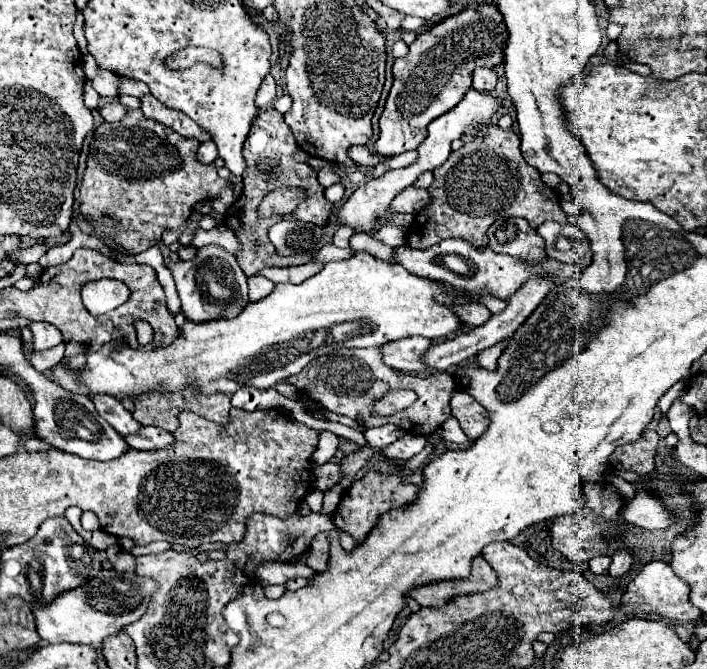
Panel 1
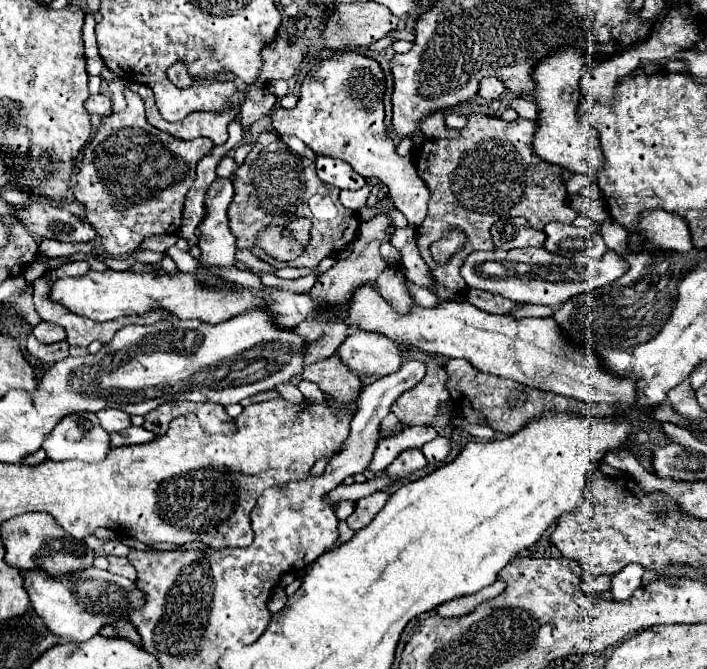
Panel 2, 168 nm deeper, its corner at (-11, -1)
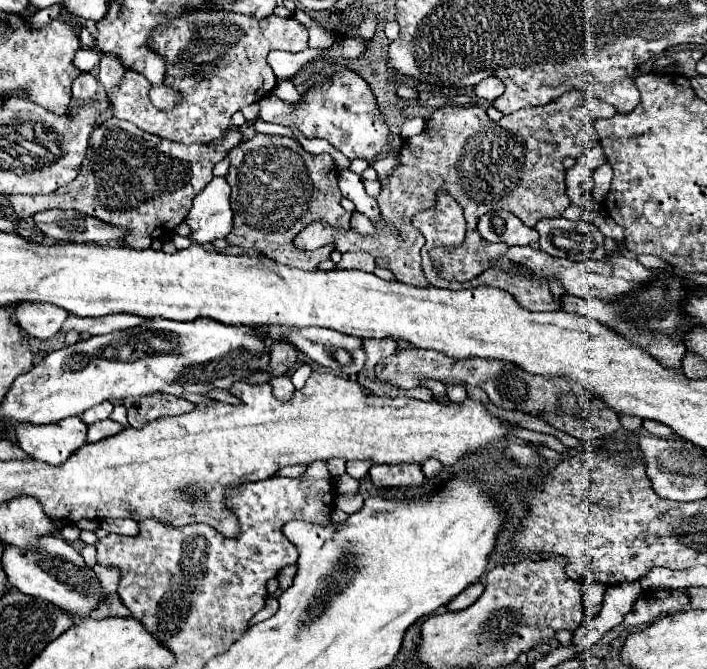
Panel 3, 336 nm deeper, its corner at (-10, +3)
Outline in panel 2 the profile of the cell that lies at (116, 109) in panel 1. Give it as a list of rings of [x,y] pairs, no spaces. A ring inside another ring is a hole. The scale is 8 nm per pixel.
[[[98,93],[98,95],[90,95],[90,99],[86,101],[86,109],[88,113],[92,115],[102,115],[102,117],[108,117],[112,113],[112,99]]]

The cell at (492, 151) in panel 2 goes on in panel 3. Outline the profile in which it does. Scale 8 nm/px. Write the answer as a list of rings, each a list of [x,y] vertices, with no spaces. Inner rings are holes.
[[[569,91],[569,93],[561,95],[557,101],[545,105],[545,107],[519,109],[511,115],[501,117],[499,121],[491,121],[487,117],[485,109],[479,107],[479,105],[441,107],[429,117],[429,121],[427,121],[421,135],[415,135],[415,137],[403,141],[403,147],[399,151],[399,161],[393,167],[391,177],[387,177],[387,179],[379,177],[381,195],[377,197],[377,203],[379,203],[381,221],[373,223],[377,227],[375,235],[361,235],[355,229],[347,229],[347,231],[345,229],[333,229],[325,221],[313,221],[305,229],[301,229],[301,233],[295,237],[293,243],[295,243],[295,247],[305,249],[305,251],[313,251],[313,249],[323,247],[327,243],[333,243],[339,253],[367,251],[375,257],[379,267],[385,267],[385,269],[393,271],[397,281],[409,283],[409,285],[415,285],[415,287],[429,285],[423,271],[421,271],[422,258],[421,253],[419,253],[425,244],[425,238],[421,231],[417,231],[411,225],[411,215],[421,211],[423,207],[435,205],[437,191],[447,189],[455,197],[455,201],[463,207],[463,215],[465,215],[465,221],[467,221],[467,235],[465,235],[463,245],[459,245],[459,247],[437,247],[430,252],[430,255],[441,279],[469,281],[469,279],[481,275],[485,269],[489,269],[491,261],[495,261],[504,255],[509,248],[503,242],[489,244],[483,240],[483,237],[479,237],[479,233],[477,233],[479,217],[485,215],[487,211],[507,209],[507,211],[515,213],[527,227],[533,227],[543,217],[563,215],[563,211],[571,203],[569,197],[565,195],[567,187],[565,187],[565,169],[563,169],[563,163],[561,163],[563,157],[577,159],[577,157],[585,155],[591,147],[595,147],[599,143],[595,121],[613,117],[615,113],[617,113],[615,107],[607,105],[605,101],[591,99],[591,97],[581,95],[577,91]]]

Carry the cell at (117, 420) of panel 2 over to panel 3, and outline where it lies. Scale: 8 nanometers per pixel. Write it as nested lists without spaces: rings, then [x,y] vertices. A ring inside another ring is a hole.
[[[103,401],[103,403],[99,403],[99,405],[95,405],[95,407],[87,409],[87,411],[83,411],[83,413],[79,415],[79,419],[81,419],[83,423],[91,425],[91,423],[95,423],[95,421],[109,419],[111,411],[113,411],[113,403],[111,403],[111,401]]]

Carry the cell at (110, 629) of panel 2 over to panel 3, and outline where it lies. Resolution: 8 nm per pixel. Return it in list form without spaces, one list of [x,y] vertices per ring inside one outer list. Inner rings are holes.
[[[109,595],[107,601],[103,601],[103,605],[99,605],[99,609],[93,609],[89,613],[91,619],[105,619],[105,617],[129,617],[131,611],[121,603],[121,599],[117,595]]]

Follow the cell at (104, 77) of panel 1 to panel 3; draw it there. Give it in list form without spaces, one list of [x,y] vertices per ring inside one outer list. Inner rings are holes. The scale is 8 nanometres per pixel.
[[[109,117],[107,121],[103,121],[101,125],[97,125],[93,129],[91,139],[89,139],[89,155],[85,157],[79,177],[75,181],[71,181],[65,187],[59,187],[55,193],[49,193],[49,195],[5,195],[5,197],[11,203],[11,207],[19,219],[27,219],[27,217],[35,215],[37,211],[47,211],[47,209],[55,209],[55,207],[75,209],[79,213],[97,217],[109,225],[115,225],[115,227],[121,227],[123,231],[127,231],[127,237],[125,237],[127,247],[147,249],[147,247],[151,247],[153,239],[165,237],[187,217],[193,197],[197,193],[201,193],[201,189],[205,189],[209,185],[209,181],[214,178],[211,173],[213,165],[217,161],[225,159],[227,153],[235,145],[241,143],[241,137],[243,135],[237,129],[231,129],[221,141],[215,143],[181,145],[181,143],[153,137],[127,121]]]

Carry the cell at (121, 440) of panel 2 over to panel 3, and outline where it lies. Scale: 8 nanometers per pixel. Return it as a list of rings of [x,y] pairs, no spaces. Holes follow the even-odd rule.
[[[107,419],[107,421],[97,421],[97,423],[93,423],[93,425],[87,427],[87,441],[89,441],[89,443],[97,443],[97,441],[101,441],[101,439],[105,439],[105,437],[111,437],[111,435],[119,433],[121,429],[123,429],[123,427],[117,425],[115,421],[111,421],[111,419]]]

